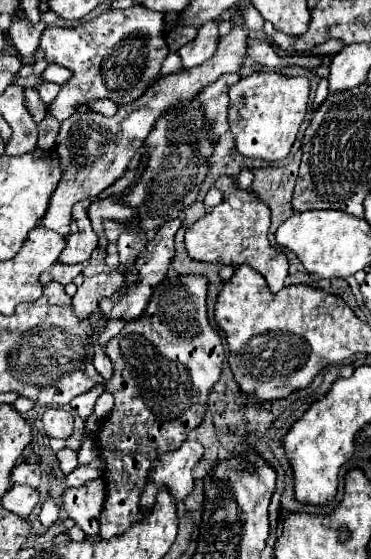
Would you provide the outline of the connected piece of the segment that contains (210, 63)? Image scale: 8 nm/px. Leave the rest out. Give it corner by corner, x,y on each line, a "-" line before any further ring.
233,17
231,21
235,23
235,29
229,35
221,37
215,55
199,67
165,75
163,79
153,83
137,101
119,105
119,111
113,117
105,117
99,113
73,113
73,117
61,123
61,131
55,141
55,153
59,157
63,177
49,199
47,213
41,219
43,227
67,237
73,205
83,199
97,197
101,191
105,191
119,177
125,175
133,155
141,149
141,141
149,135
149,129
153,129
153,121
157,121
157,117
161,117
165,109
169,109
177,101
193,99
209,83
217,81
219,75
235,73
237,69
241,69
247,45
247,29
241,17

